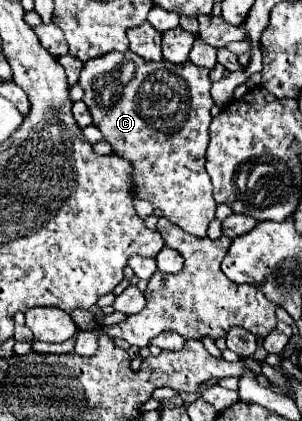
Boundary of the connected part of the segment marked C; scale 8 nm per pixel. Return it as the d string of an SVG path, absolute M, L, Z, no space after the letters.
M108 52L104 56L92 58L84 64L80 72L80 88L84 90L84 104L88 106L94 126L102 132L102 138L112 146L112 154L124 158L132 166L132 196L138 200L148 200L154 208L184 232L194 236L206 236L210 220L214 220L216 202L212 196L212 182L206 174L206 146L208 146L208 126L212 122L210 108L214 106L210 94L208 68L194 66L192 62L172 64L172 62L148 62L128 52Z

